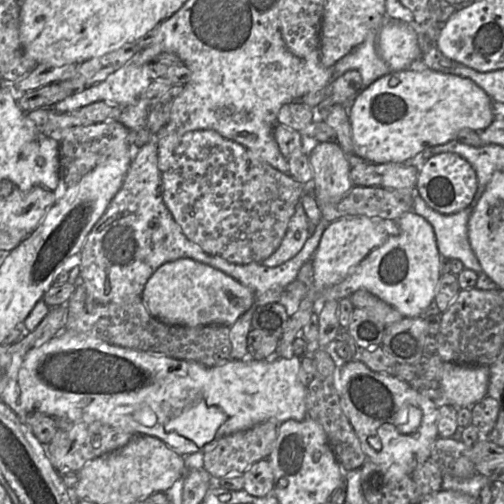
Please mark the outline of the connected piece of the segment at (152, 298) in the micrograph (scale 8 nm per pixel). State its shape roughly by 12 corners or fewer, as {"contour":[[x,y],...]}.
{"contour":[[191,258],[161,265],[141,298],[167,325],[230,327],[249,288]]}

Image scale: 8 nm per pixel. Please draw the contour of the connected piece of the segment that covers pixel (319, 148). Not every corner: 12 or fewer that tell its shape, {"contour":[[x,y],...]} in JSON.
{"contour":[[338,142],[308,157],[317,202],[339,202],[354,185]]}

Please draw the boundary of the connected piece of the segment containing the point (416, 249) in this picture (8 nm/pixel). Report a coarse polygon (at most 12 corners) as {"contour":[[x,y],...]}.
{"contour":[[414,211],[319,300],[366,290],[404,318],[435,300],[440,253]]}

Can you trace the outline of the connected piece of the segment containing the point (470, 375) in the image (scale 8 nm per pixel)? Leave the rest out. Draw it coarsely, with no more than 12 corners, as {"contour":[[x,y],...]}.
{"contour":[[444,362],[442,402],[470,408],[487,396],[488,366]]}

